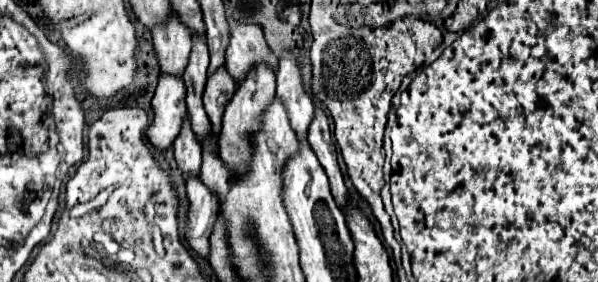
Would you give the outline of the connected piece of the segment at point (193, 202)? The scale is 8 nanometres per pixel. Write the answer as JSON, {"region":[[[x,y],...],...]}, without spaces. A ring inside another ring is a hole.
{"region":[[[189,178],[185,188],[187,188],[189,210],[187,210],[187,218],[185,218],[183,236],[185,236],[187,244],[201,258],[209,260],[209,254],[211,254],[209,236],[211,236],[215,220],[217,220],[219,202],[211,194],[211,190],[203,186],[203,182],[199,178]]]}

